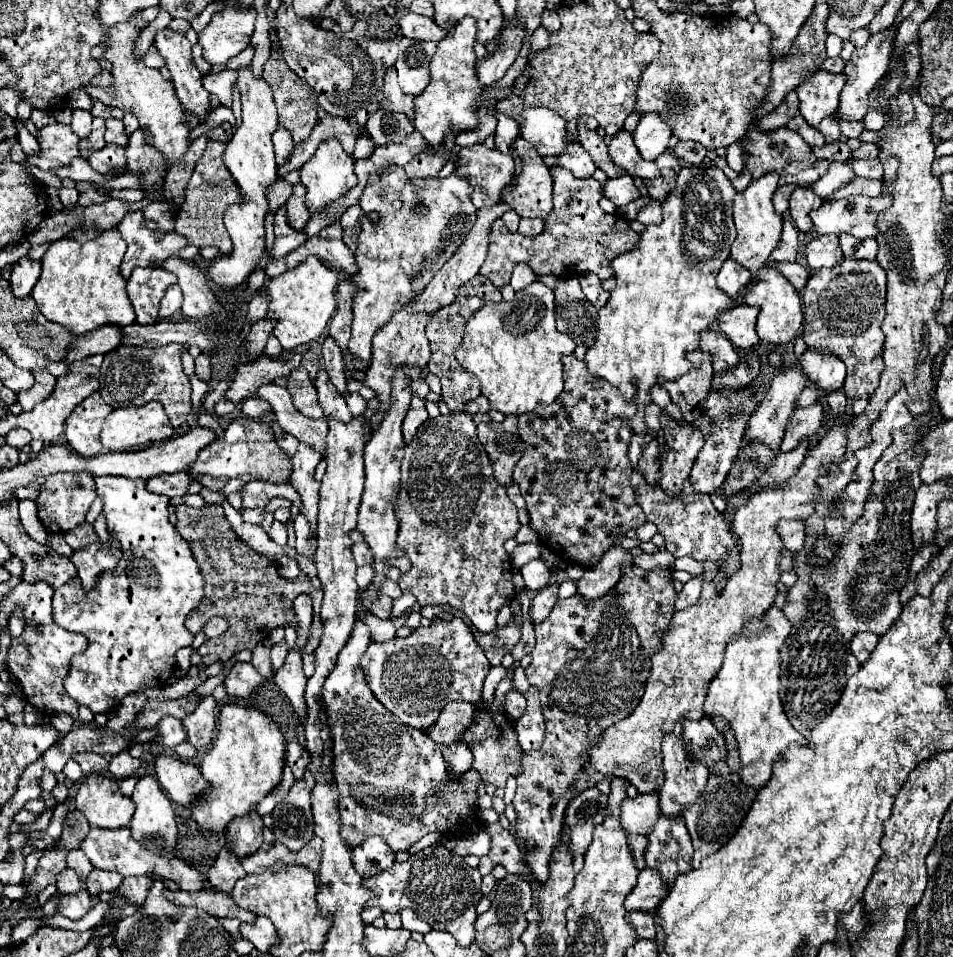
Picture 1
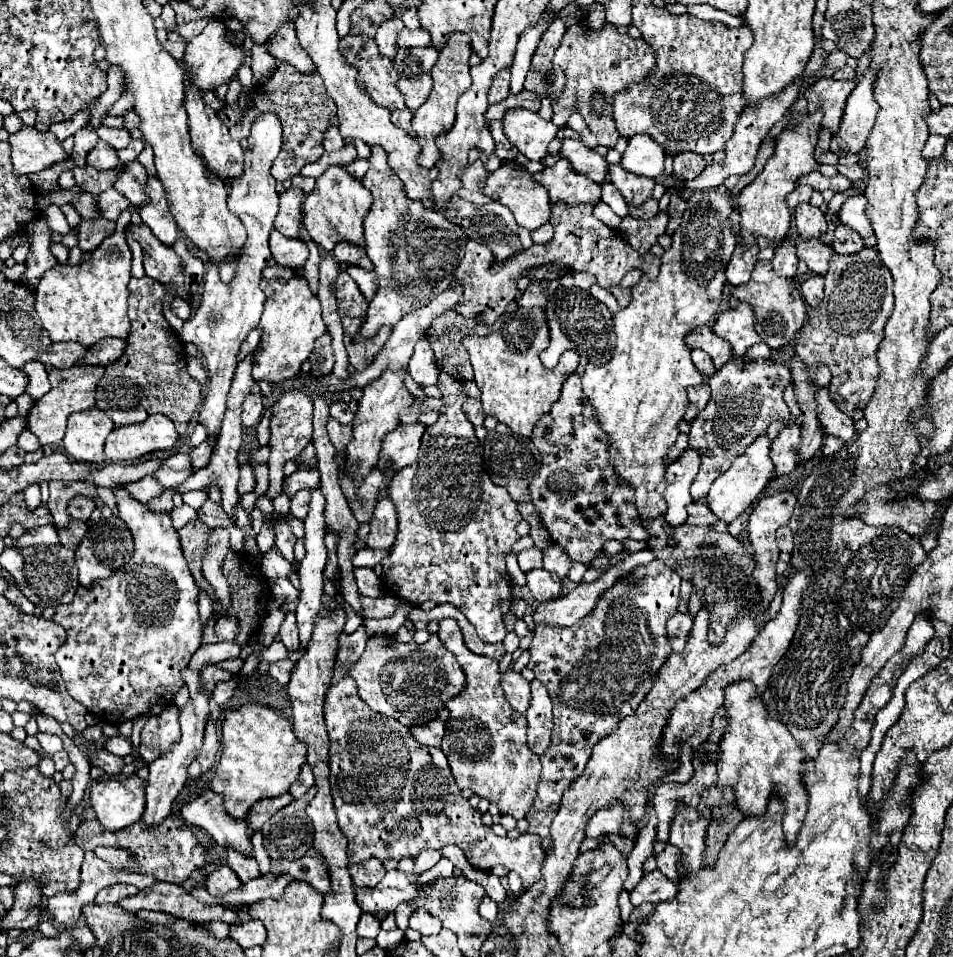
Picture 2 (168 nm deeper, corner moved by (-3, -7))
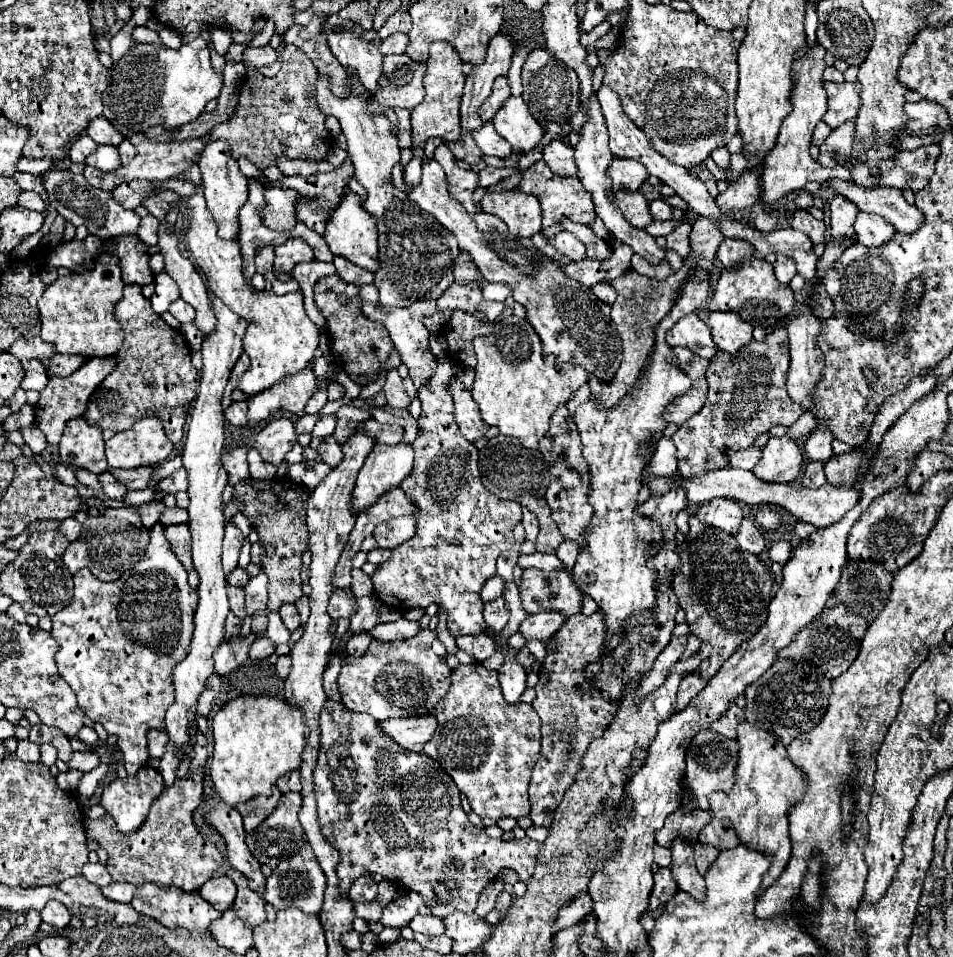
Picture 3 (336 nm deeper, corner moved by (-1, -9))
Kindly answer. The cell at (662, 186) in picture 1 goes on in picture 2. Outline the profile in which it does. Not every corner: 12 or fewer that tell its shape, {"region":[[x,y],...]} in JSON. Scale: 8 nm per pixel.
{"region":[[677,189],[671,191],[669,225],[667,235],[679,227],[687,209],[685,199],[679,197]]}

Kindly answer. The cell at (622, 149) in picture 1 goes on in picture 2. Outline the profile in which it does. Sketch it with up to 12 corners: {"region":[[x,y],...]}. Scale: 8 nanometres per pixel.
{"region":[[619,163],[609,167],[609,181],[631,207],[651,197],[653,179],[635,177]]}

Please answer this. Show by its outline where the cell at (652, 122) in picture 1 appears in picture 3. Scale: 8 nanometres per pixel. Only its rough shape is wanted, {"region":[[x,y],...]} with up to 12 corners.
{"region":[[615,159],[607,173],[617,191],[635,191],[649,179],[649,171],[635,159]]}

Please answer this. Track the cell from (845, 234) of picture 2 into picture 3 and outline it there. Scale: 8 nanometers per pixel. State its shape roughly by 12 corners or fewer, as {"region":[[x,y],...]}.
{"region":[[839,195],[831,201],[831,237],[855,239],[859,209]]}

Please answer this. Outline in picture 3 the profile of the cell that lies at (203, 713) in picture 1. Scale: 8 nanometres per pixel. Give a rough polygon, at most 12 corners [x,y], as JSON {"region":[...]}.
{"region":[[207,737],[187,777],[155,799],[129,835],[109,815],[85,819],[113,881],[193,891],[223,855],[193,825]]}

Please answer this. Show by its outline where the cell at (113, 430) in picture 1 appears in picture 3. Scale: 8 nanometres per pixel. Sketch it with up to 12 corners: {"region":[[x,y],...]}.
{"region":[[159,417],[105,441],[109,467],[153,467],[173,443]]}

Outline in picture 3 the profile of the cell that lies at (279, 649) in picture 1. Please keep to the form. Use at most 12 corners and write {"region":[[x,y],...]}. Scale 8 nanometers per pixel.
{"region":[[281,605],[279,615],[289,631],[299,629],[295,605]]}

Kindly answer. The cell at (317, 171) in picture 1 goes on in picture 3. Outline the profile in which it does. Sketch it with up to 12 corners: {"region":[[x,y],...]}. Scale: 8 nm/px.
{"region":[[361,197],[329,215],[323,237],[333,255],[377,271],[377,227]]}

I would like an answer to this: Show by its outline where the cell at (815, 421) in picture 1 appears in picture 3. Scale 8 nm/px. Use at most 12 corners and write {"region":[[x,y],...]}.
{"region":[[771,437],[753,473],[763,481],[799,477],[803,455],[791,437]]}

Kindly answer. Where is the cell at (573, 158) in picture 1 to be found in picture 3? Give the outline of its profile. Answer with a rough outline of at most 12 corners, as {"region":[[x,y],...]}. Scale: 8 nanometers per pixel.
{"region":[[545,161],[521,177],[521,191],[541,201],[543,233],[559,219],[591,225],[591,195],[577,177],[555,175]]}

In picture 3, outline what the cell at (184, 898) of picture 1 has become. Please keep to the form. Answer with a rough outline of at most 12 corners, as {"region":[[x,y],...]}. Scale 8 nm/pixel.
{"region":[[137,887],[131,907],[165,927],[209,931],[223,915],[199,891]]}

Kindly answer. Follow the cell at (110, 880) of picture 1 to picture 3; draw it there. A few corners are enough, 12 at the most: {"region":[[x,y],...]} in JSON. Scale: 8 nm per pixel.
{"region":[[111,883],[101,893],[119,903],[131,903],[135,887]]}

